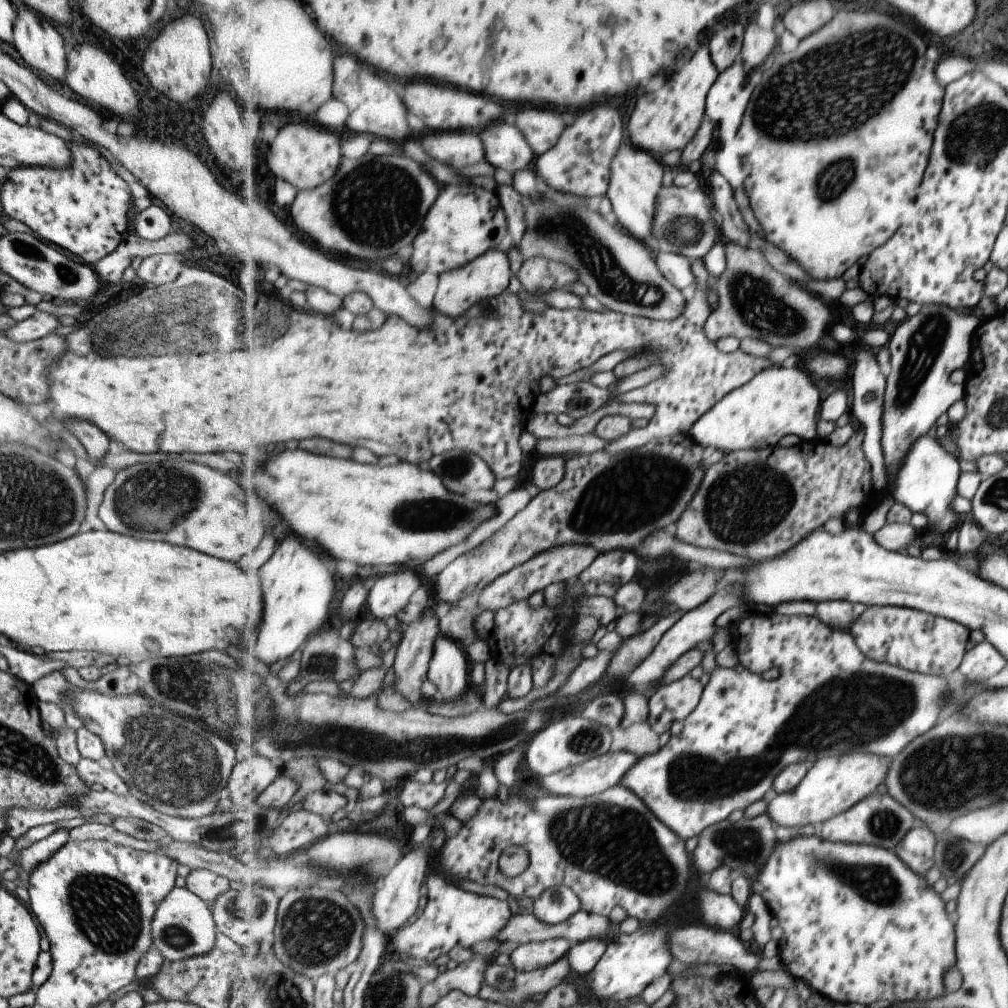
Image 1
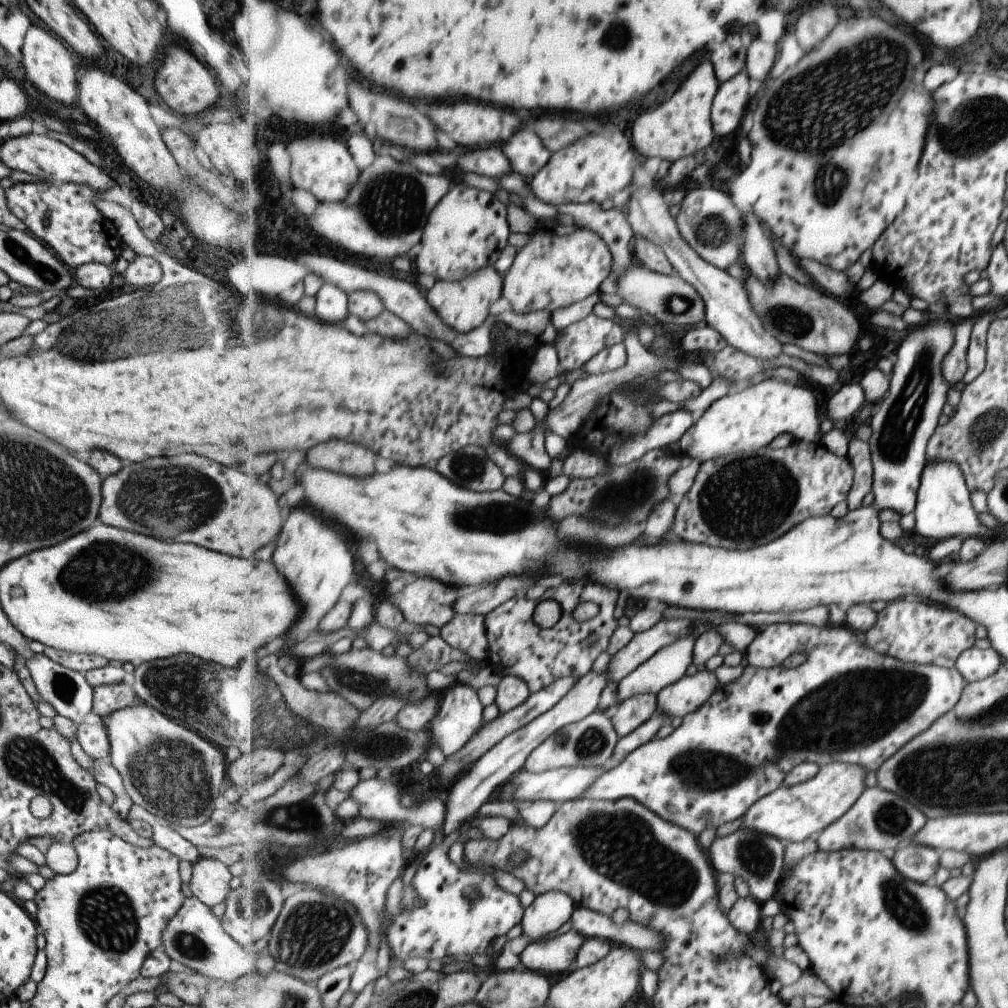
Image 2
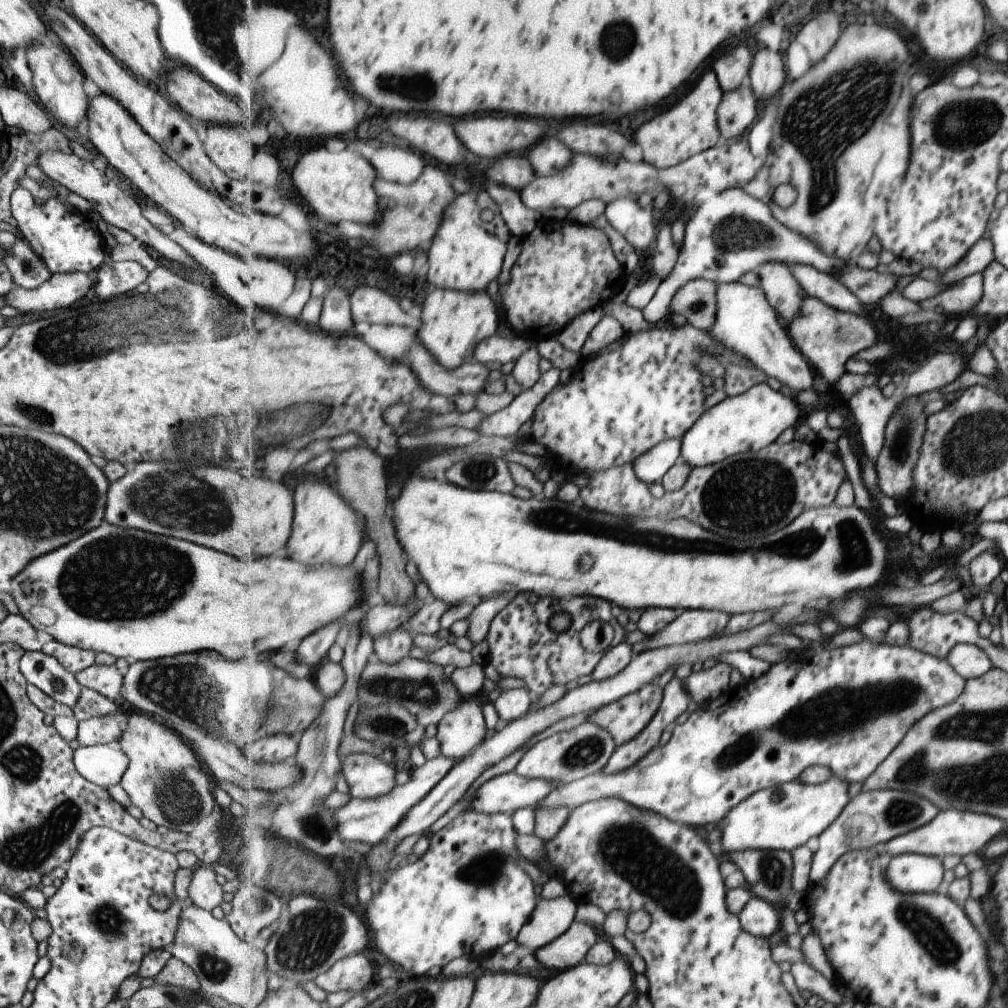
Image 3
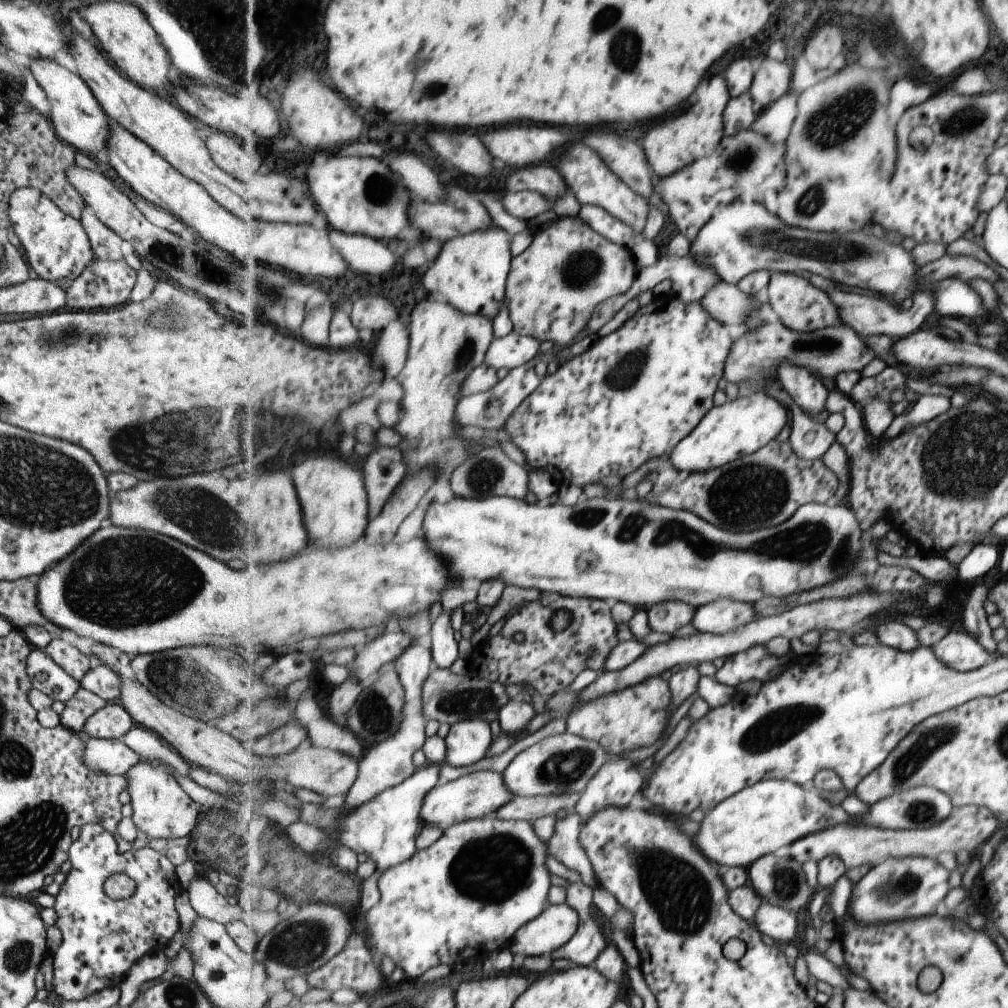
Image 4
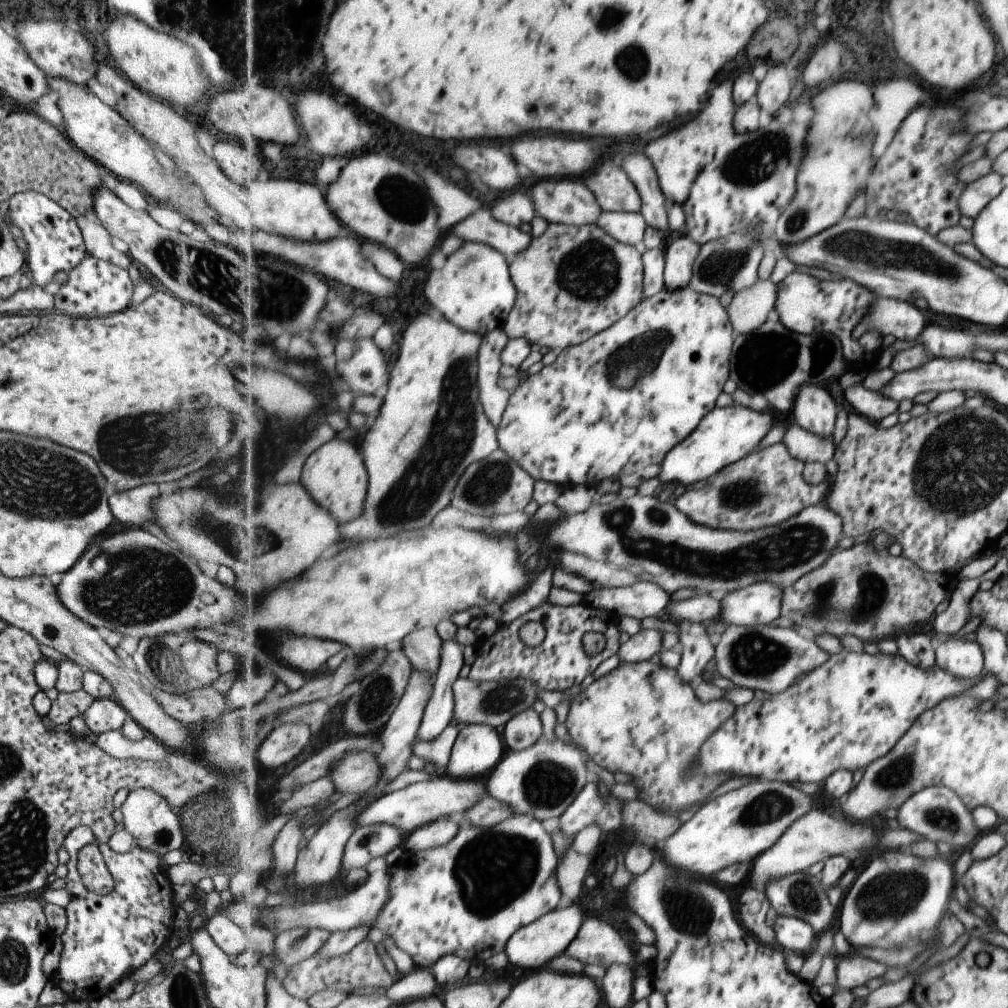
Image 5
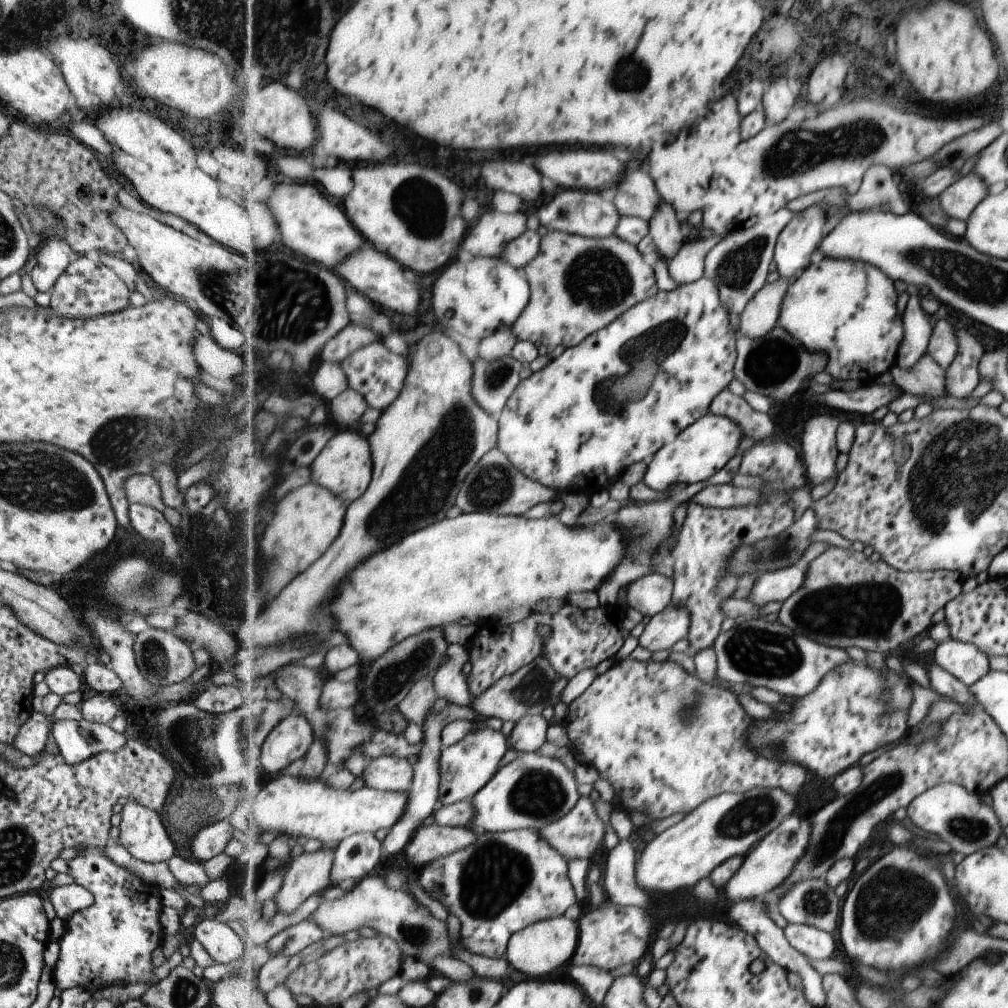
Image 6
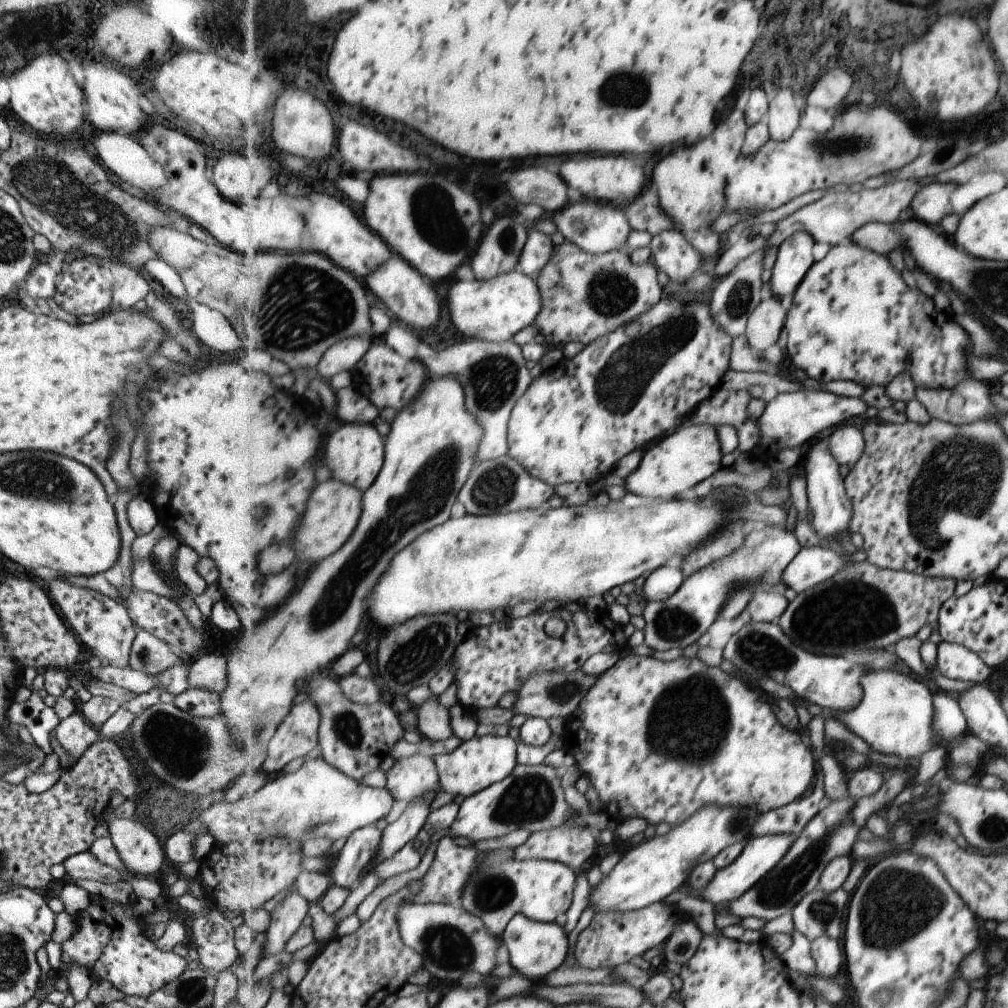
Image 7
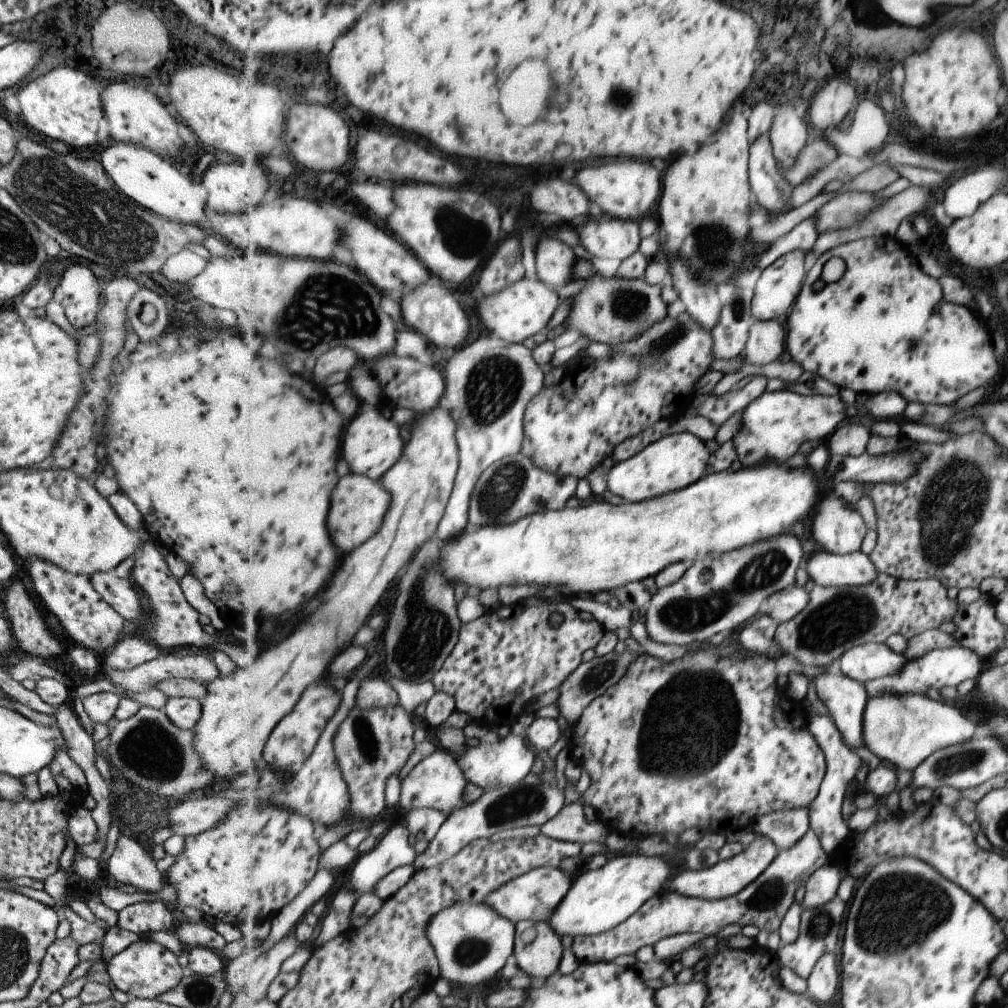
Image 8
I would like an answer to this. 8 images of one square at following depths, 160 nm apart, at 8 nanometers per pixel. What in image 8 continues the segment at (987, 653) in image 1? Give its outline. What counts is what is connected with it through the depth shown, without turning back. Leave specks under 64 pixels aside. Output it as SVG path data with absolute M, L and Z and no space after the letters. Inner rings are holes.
M961 645L951 648L933 649L923 653L920 657L909 661L899 675L891 675L874 681L866 682L868 695L876 697L881 693L895 693L896 695L908 695L909 693L919 693L924 695L929 687L938 689L939 687L956 687L959 682L972 677L976 680L981 672L980 657L976 653Z

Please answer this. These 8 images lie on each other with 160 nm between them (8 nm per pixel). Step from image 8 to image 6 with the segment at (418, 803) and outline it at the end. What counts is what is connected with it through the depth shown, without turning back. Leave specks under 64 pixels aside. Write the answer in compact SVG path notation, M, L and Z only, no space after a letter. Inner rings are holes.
M383 755L373 759L361 774L363 786L380 791L407 791L413 784L414 766L406 758Z

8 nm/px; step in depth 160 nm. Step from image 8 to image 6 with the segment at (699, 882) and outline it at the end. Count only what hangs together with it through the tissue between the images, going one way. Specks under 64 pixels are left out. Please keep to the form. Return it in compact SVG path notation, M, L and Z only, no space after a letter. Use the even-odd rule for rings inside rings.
M793 813L775 831L770 832L747 856L737 874L725 887L725 894L731 900L762 899L784 885L796 869L797 863L806 854L812 839L813 822L811 818L801 818Z

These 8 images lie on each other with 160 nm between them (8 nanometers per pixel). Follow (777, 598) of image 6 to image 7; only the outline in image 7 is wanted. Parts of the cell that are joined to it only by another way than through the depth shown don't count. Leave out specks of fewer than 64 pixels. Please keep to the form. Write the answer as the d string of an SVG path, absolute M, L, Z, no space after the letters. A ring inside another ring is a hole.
M819 546L804 548L796 560L785 568L782 582L789 589L801 593L833 578L837 572L841 572L845 566L853 562L861 564L866 561L867 554L862 549L843 556L829 548L819 548Z

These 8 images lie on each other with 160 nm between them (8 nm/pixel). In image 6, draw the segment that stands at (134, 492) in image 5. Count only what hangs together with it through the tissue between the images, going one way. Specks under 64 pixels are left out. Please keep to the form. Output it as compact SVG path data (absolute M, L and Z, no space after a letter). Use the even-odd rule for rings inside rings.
M128 503L128 521L130 528L145 540L171 538L173 528L165 521L163 515L157 512L157 509Z

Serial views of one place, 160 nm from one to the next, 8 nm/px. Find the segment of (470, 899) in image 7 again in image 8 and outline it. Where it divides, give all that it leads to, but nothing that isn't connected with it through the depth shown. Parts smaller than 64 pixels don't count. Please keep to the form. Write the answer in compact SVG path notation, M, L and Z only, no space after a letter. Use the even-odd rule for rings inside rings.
M542 866L501 885L487 895L483 903L490 906L499 915L508 918L513 924L517 924L519 920L529 919L549 923L556 908L572 890L575 879L561 867Z

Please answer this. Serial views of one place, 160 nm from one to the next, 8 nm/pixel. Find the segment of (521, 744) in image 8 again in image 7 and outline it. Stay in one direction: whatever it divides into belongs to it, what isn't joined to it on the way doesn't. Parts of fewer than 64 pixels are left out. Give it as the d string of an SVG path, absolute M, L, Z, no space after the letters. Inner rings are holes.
M477 736L469 741L463 741L463 744L454 752L445 755L437 755L433 757L435 766L439 768L439 785L443 791L455 796L464 796L465 799L469 796L477 795L479 792L486 790L489 786L501 780L509 778L513 774L513 770L519 766L517 762L517 742L511 736Z

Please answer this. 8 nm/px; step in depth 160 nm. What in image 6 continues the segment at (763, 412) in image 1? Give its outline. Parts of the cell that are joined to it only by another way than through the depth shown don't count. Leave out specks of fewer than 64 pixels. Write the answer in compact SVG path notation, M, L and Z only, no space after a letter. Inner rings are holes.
M710 412L688 426L673 442L666 444L650 459L643 482L657 492L667 493L693 483L705 482L723 470L727 462L747 444L747 437L744 437L744 430L739 423L731 417Z

